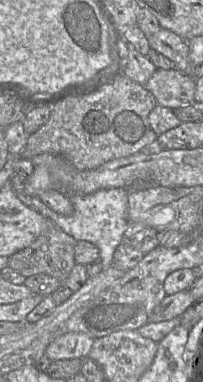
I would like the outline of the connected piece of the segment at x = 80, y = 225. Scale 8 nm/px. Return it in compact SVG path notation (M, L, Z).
M127 188L100 189L88 195L67 194L73 204L73 214L63 216L54 212L47 205L41 203L35 195L27 195L18 192L19 199L30 208L40 213L43 217L51 219L66 234L76 241L88 241L94 244L100 251L99 263L103 268L112 265L116 248L122 242L122 238L129 223Z

